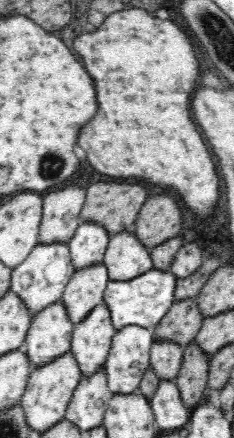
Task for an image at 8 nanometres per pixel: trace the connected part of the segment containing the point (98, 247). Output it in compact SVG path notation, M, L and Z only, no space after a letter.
M81 220L68 246L71 264L76 268L86 268L103 262L110 234L105 226L93 220Z

